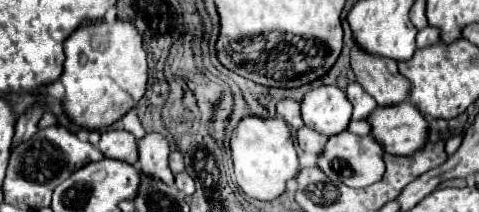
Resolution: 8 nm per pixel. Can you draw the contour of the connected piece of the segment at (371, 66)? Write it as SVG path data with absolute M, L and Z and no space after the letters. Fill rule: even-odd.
M358 45L350 49L350 65L356 75L356 81L376 99L378 105L396 105L408 101L408 81L398 73L396 61L386 61L386 57L366 57L366 53L358 53Z

